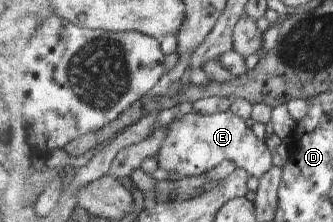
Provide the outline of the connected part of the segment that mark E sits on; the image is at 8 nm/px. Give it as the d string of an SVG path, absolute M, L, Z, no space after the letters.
M231 110L216 114L191 112L170 121L168 136L155 158L164 176L175 178L204 176L211 169L219 167L225 159L231 159L237 167L249 170L249 173L260 180L274 168L271 151L267 142L261 141L255 135L255 131L247 125L246 119L238 117Z

